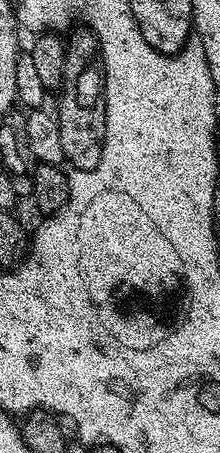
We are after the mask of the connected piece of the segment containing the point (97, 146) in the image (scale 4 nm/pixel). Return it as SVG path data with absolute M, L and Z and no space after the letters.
M87 30L73 31L72 37L67 37L66 51L64 54L64 82L59 89L60 109L55 109L56 121L60 124L62 134L62 150L65 161L76 170L94 170L96 161L104 145L104 131L106 130L106 114L104 113L104 93L98 90L98 73L101 71L100 45L96 37Z

